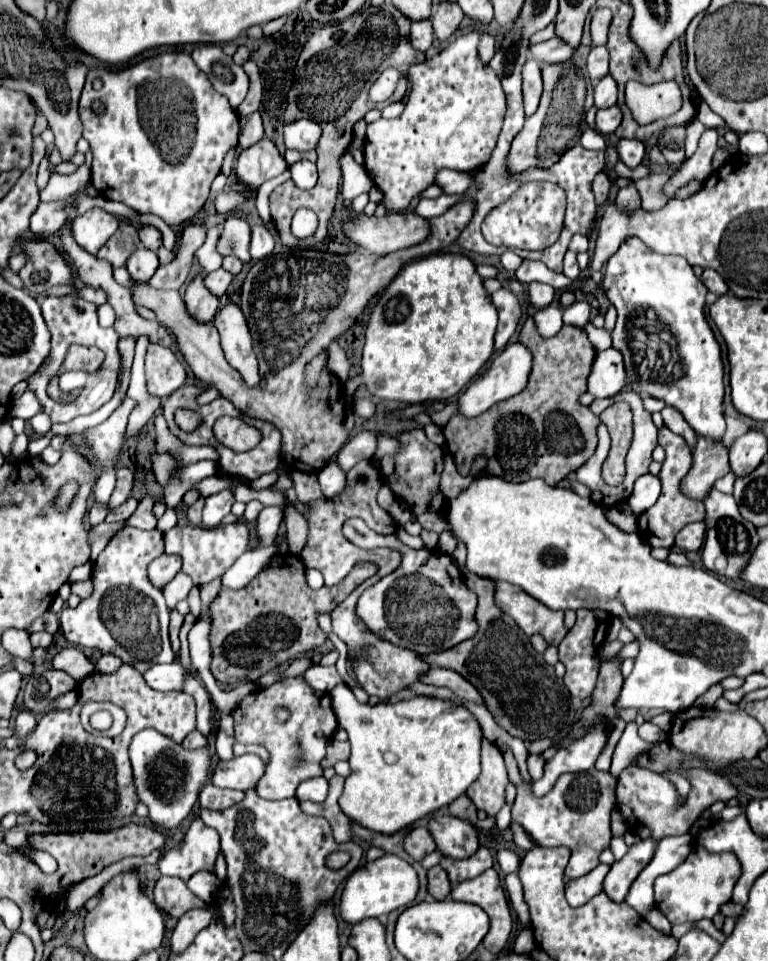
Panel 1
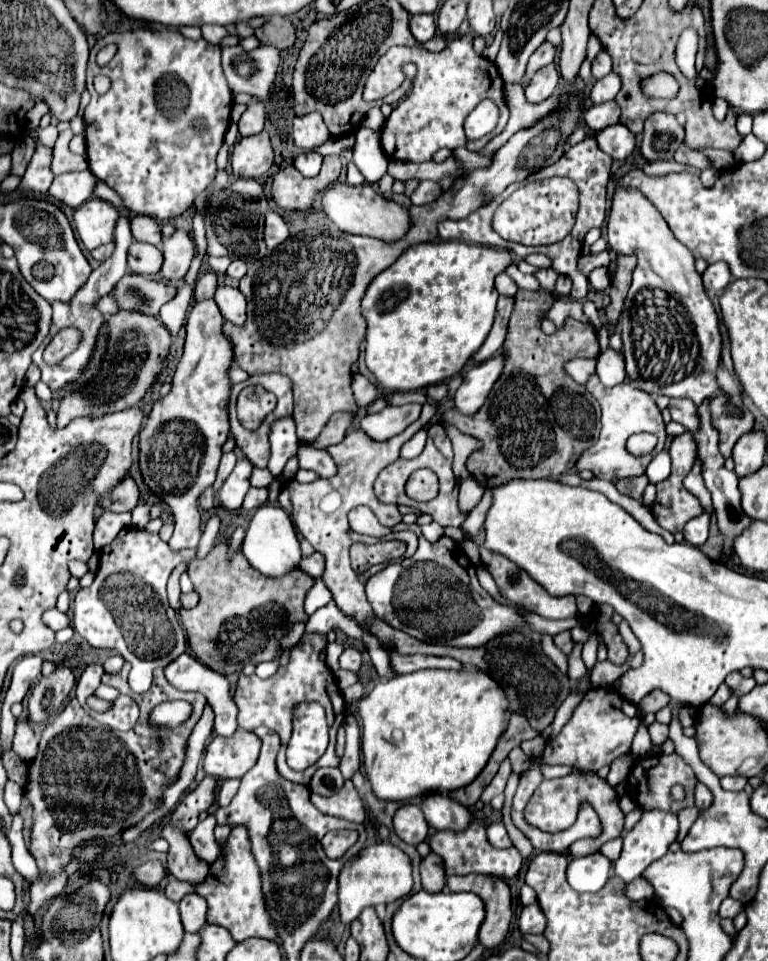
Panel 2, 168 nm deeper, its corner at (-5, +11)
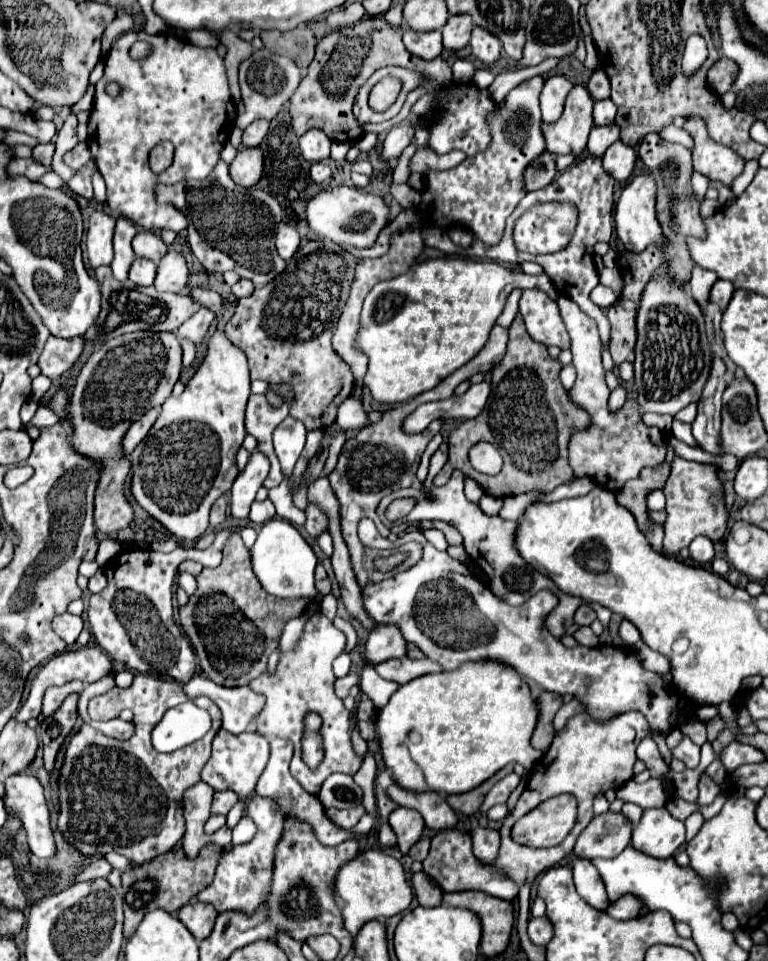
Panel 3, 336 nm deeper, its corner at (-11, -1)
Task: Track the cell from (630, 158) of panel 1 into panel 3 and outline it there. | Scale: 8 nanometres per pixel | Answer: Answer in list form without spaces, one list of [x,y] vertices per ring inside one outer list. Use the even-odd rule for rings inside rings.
[[[617,141],[605,151],[605,155],[601,159],[603,159],[603,169],[609,175],[613,175],[617,181],[625,181],[633,173],[637,155],[635,155],[633,147],[627,147],[623,141]]]

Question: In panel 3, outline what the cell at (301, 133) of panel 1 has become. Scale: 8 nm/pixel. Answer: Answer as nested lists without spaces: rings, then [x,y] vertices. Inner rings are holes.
[[[309,129],[303,137],[299,137],[299,147],[301,147],[301,155],[309,163],[325,161],[325,159],[329,159],[331,139],[327,139],[327,135],[319,129]]]

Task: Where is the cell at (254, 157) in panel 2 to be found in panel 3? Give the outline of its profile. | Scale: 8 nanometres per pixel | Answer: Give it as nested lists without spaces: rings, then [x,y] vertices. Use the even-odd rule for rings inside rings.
[[[251,147],[243,149],[237,153],[233,163],[229,165],[231,179],[241,185],[241,187],[255,187],[263,175],[263,149],[261,147]]]

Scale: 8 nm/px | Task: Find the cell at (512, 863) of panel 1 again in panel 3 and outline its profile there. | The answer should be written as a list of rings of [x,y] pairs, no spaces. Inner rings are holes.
[[[477,827],[475,831],[471,831],[471,837],[473,837],[475,857],[483,863],[491,863],[497,857],[497,851],[499,851],[499,843],[501,843],[499,833],[495,829]]]

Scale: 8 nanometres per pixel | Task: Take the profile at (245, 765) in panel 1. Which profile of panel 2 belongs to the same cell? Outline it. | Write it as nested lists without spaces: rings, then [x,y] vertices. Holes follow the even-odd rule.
[[[237,729],[231,737],[213,735],[205,749],[203,769],[217,779],[241,779],[259,757],[261,739],[253,731]]]

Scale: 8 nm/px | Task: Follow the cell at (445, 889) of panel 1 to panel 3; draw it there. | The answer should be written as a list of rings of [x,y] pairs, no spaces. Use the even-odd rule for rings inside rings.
[[[419,871],[419,873],[413,873],[411,877],[411,885],[417,893],[417,899],[423,907],[435,907],[435,905],[441,905],[441,887],[425,873],[425,871]]]

